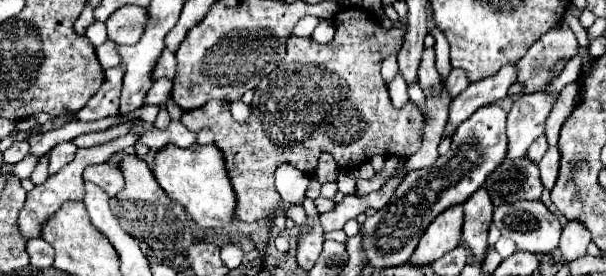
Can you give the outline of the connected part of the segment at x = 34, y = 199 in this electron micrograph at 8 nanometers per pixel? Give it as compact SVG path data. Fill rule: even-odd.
M127 133L127 135L123 135L123 137L115 139L115 141L109 141L105 145L97 145L97 147L89 147L89 149L79 149L77 155L75 155L75 161L65 165L59 173L49 175L49 179L43 185L33 187L33 191L27 193L23 209L19 211L19 233L23 233L23 239L37 239L37 237L41 237L43 225L47 223L47 219L53 213L57 213L63 207L63 203L67 203L67 201L81 201L83 199L85 183L81 181L81 175L83 175L85 167L97 165L97 163L105 163L115 151L123 151L127 147L133 147L135 143L137 143L137 137L133 133Z

